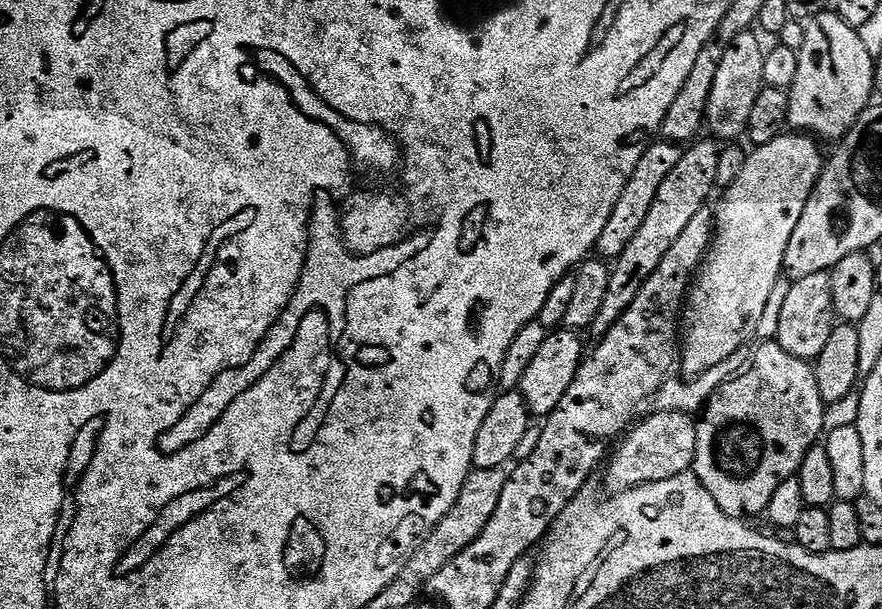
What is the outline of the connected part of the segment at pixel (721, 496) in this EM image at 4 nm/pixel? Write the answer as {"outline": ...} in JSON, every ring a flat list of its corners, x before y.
{"outline":[[775,342,761,343,756,349,758,349,757,352,752,356,752,369,749,372,748,369,741,371,740,375,723,384,704,405,702,415,696,425,696,463,694,465,696,477,702,482,702,486,707,492,712,495,714,502,718,502,718,506,726,515,742,521,747,521,748,516,763,517,767,513,770,498,774,498,774,490,778,490,778,486,782,486,782,482,793,479,799,473,806,454,812,448,817,447,818,441,825,431,824,411,826,405,818,394,815,367,807,360,794,358,794,354,786,354,786,350,782,350,782,346]]}

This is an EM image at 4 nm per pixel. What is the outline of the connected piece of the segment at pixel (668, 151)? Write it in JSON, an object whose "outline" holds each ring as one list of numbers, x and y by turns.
{"outline":[[649,143,647,150,642,154,642,162,638,162,630,182,626,182,626,186,622,190,622,198,618,198,618,206,614,206,614,214,610,214,610,222,606,222,605,228,602,229,602,238,598,238,595,251,605,261,615,262,626,250,626,246,629,246,630,242,633,241,634,234,640,231,650,208,654,205,659,187,674,170,674,166,679,164,682,152,675,143,656,143]]}

